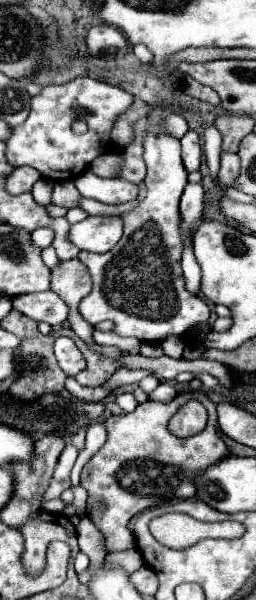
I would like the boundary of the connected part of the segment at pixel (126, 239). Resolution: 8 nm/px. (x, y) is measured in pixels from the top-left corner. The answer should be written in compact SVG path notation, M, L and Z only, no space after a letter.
M148 135L144 161L148 165L144 179L146 197L132 211L120 215L120 219L124 219L124 235L118 245L104 255L88 251L80 251L78 255L92 277L92 291L80 301L78 311L92 325L110 319L116 323L114 333L158 343L170 335L186 337L192 327L209 320L210 309L202 299L192 297L184 289L180 269L182 241L178 201L188 183L188 173L180 159L180 141L174 137Z

